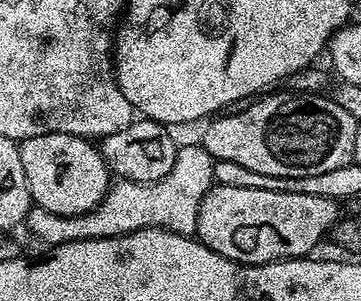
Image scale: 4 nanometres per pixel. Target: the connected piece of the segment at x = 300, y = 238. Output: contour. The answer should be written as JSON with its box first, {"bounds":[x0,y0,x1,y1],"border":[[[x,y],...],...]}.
{"bounds":[195,185,342,263],"border":[[[214,185],[202,197],[195,238],[235,263],[299,259],[315,252],[312,250],[326,239],[342,217],[340,207],[337,200],[310,193],[274,193],[274,189]]]}

